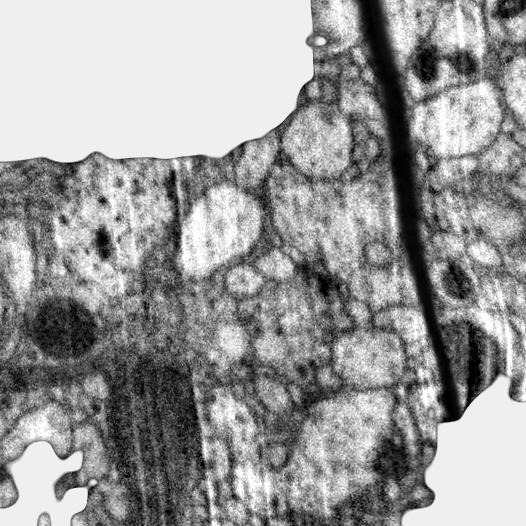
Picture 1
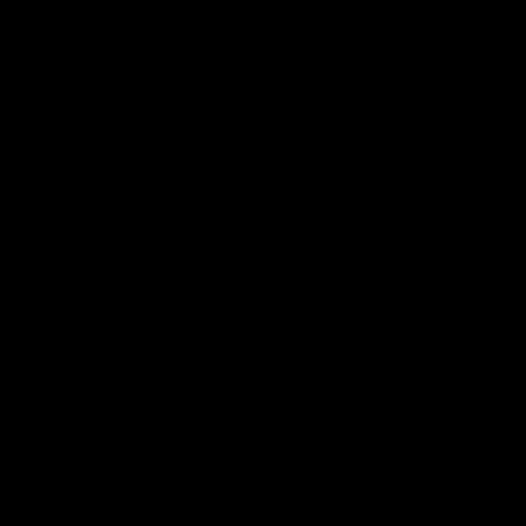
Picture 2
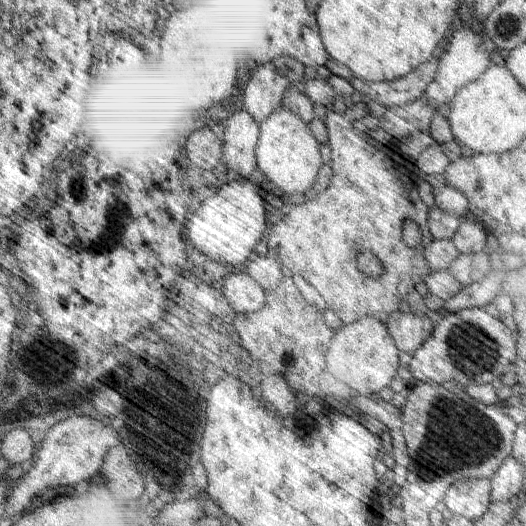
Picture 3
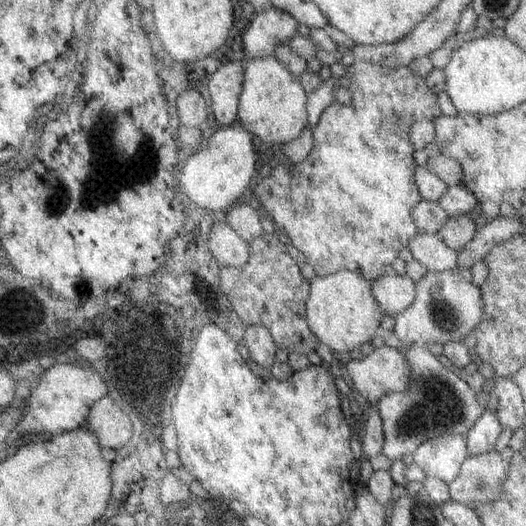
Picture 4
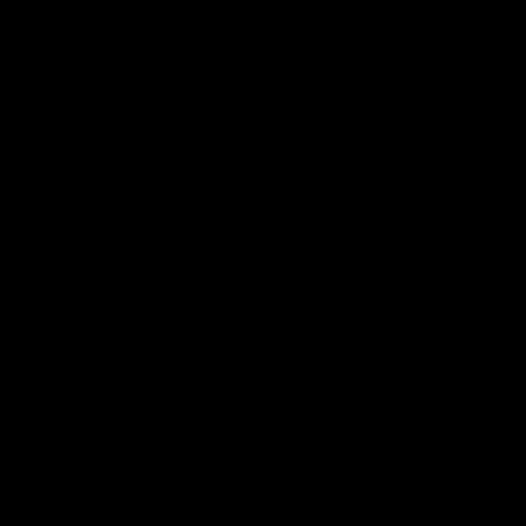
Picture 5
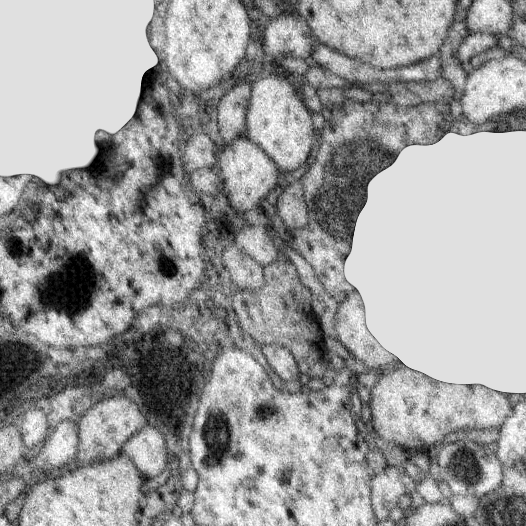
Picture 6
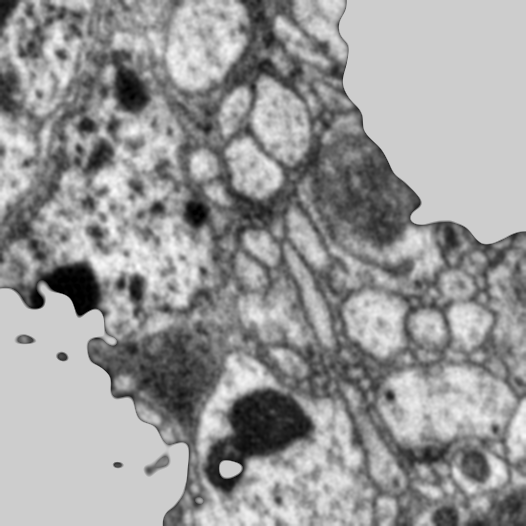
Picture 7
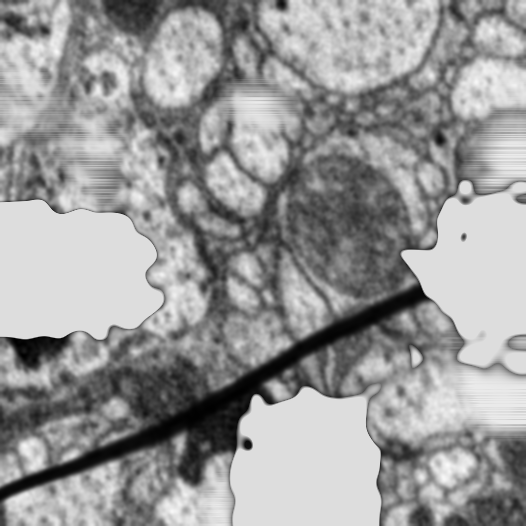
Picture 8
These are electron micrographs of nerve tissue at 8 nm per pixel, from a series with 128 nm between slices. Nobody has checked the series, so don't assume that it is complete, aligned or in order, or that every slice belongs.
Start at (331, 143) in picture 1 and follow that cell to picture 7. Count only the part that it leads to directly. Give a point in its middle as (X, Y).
(278, 120)

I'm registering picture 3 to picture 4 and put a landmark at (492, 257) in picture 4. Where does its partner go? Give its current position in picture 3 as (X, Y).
(508, 286)

